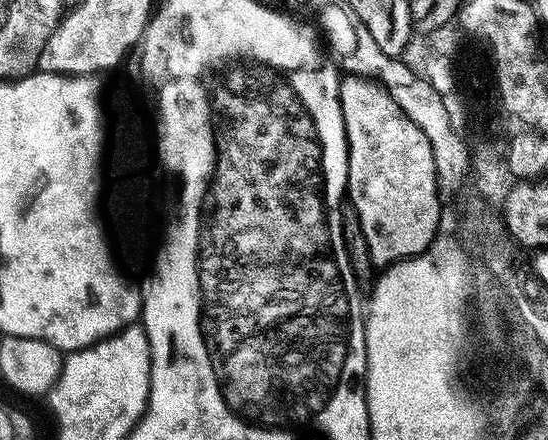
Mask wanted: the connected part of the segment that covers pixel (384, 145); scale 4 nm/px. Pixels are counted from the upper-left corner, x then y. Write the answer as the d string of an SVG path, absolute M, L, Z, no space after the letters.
M352 75L344 79L346 81L339 100L345 120L345 137L349 140L347 199L350 199L357 212L357 221L361 224L370 259L377 265L388 267L424 253L442 228L443 206L437 193L435 162L426 135L404 114L382 85Z

